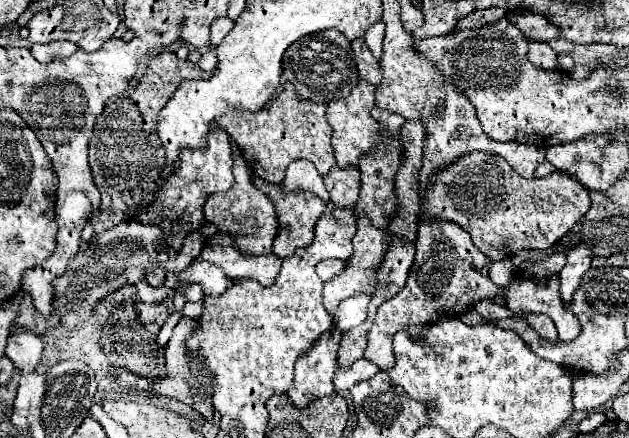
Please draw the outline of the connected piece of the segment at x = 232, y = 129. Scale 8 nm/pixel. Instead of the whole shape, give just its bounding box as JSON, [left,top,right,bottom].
[216,83,336,183]

